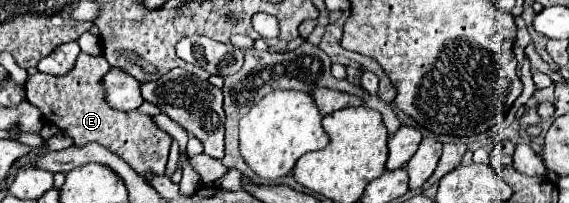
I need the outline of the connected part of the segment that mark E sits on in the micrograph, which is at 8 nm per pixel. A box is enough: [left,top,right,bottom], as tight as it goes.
[24,53,170,175]

